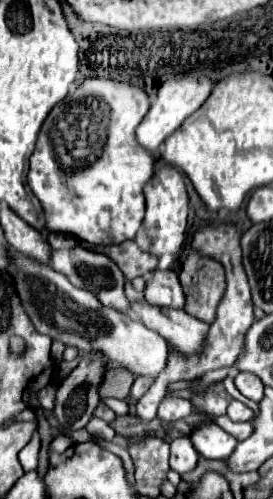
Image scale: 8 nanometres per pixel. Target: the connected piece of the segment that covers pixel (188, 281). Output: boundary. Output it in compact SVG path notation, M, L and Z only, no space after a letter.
M192 252L182 266L180 284L186 294L186 310L210 324L226 290L224 266L206 254Z

